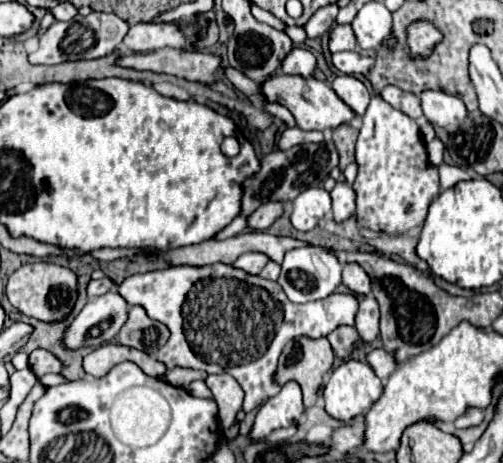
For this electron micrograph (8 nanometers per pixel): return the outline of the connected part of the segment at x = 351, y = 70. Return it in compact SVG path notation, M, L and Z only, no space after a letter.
M353 50L353 52L335 52L333 54L333 64L343 74L367 76L367 72L375 64L375 58L373 56L365 56L361 52L357 52L357 50Z

